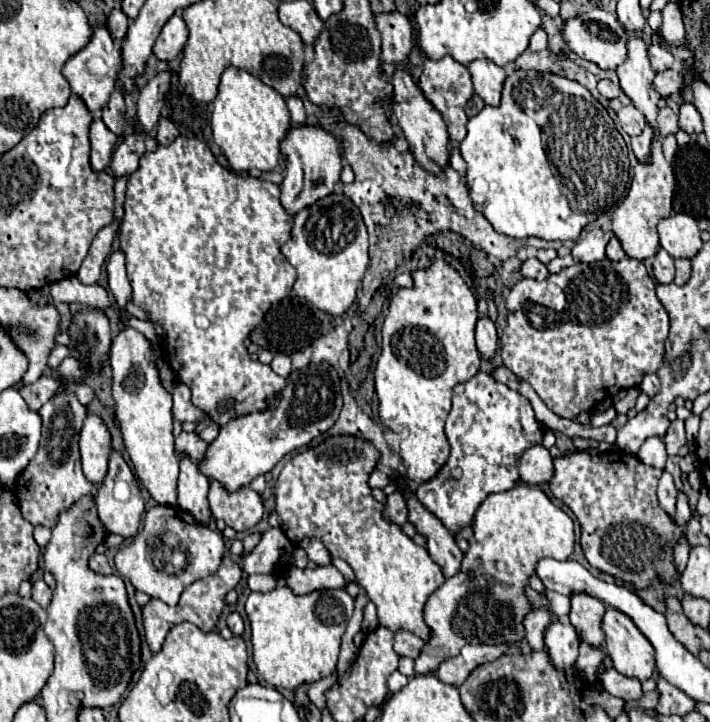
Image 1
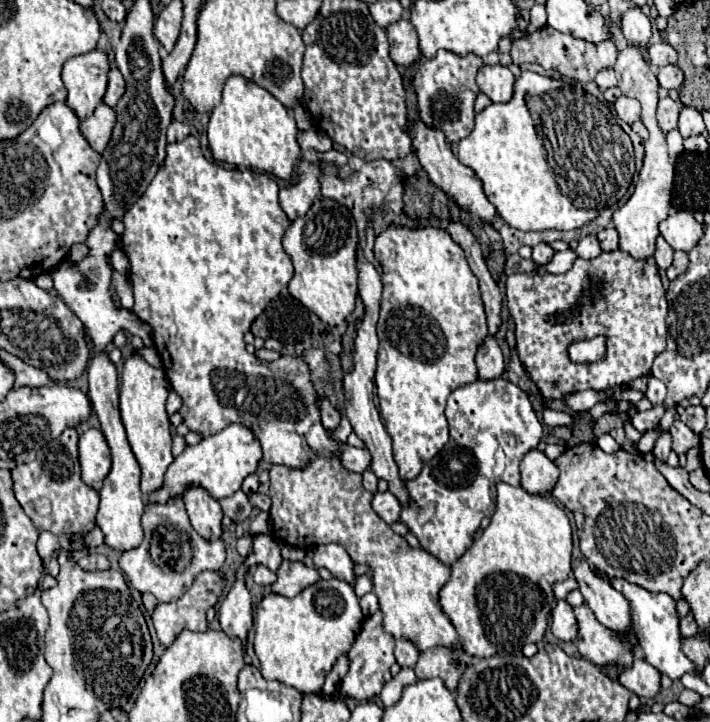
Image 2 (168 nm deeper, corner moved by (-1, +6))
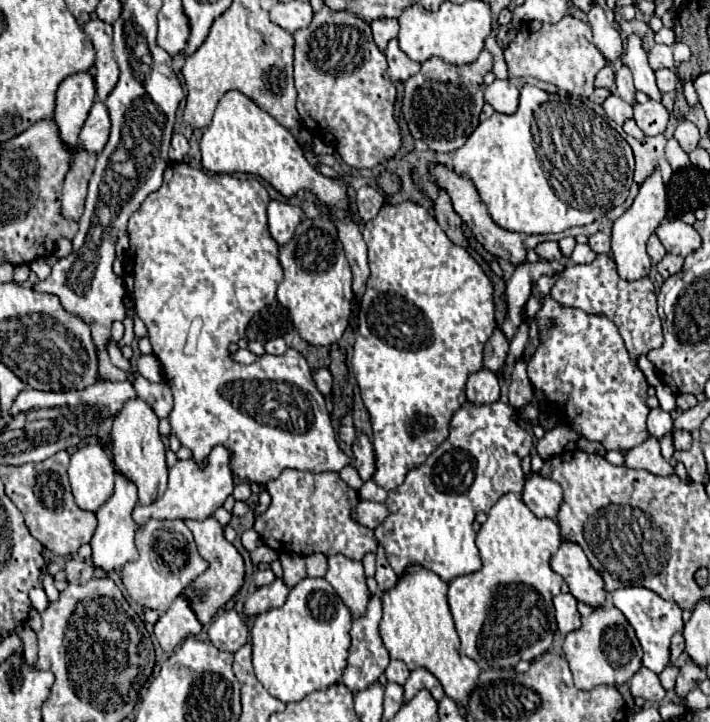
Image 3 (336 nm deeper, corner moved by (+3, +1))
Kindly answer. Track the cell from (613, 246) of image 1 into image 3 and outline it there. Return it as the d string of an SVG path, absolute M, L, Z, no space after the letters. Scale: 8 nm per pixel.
M596 233L590 237L588 245L592 247L594 253L610 253L610 235L606 233Z

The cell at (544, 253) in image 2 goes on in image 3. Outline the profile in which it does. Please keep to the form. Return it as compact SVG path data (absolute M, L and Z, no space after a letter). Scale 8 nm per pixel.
M544 241L544 243L536 245L536 253L538 253L542 259L546 259L546 261L556 261L556 259L562 257L560 247L558 247L556 241Z

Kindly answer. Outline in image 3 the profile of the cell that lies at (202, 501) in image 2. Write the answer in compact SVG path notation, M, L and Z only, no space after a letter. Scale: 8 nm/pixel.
M208 517L204 521L194 521L194 519L186 519L184 521L186 527L192 531L194 535L194 541L196 541L196 547L198 547L198 553L202 555L202 559L208 563L208 569L198 575L184 591L182 591L182 597L190 603L194 615L198 617L198 621L202 625L210 625L212 617L216 615L216 611L220 607L224 607L242 587L244 583L244 559L240 555L240 551L230 543L226 541L224 537L224 527L214 519L214 517Z

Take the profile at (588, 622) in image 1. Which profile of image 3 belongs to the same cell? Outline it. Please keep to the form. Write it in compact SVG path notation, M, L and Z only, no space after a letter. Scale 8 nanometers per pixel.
M612 603L596 609L588 617L582 617L582 627L570 631L564 637L562 651L570 665L574 685L582 691L590 691L596 685L628 683L642 667L642 647L636 639L636 633L622 611L616 609Z

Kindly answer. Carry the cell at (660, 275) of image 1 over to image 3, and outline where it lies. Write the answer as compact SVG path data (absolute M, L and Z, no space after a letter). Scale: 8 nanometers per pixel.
M656 233L650 235L650 239L648 239L648 255L652 257L654 263L658 263L666 255L666 249L662 247L662 243L660 243L660 239L658 239Z

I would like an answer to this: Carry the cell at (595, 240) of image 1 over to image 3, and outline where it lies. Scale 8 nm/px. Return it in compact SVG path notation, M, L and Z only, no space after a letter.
M580 243L576 245L574 253L570 255L570 261L576 263L576 265L588 265L594 259L596 259L596 253L590 249L590 245L580 245Z

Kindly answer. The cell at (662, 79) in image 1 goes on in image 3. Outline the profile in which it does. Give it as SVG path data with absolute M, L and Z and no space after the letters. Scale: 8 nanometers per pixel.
M658 69L658 71L656 71L656 81L658 81L658 89L660 89L662 93L666 93L666 91L676 91L676 87L678 87L678 83L680 83L678 75L676 75L672 69Z

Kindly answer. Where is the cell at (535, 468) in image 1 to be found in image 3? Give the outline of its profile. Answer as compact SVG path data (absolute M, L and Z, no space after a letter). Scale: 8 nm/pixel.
M532 473L530 479L526 479L522 501L536 517L554 519L562 505L562 489L560 485L556 485L556 481L546 479L540 473Z

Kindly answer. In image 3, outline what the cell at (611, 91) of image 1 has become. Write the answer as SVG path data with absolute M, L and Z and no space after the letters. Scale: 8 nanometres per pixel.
M606 65L604 69L598 71L594 85L596 87L606 87L606 89L610 89L614 85L614 69L612 69L612 65Z

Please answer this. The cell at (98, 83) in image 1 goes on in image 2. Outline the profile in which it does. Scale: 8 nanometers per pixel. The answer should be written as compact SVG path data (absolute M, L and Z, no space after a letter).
M100 48L70 58L62 68L62 80L68 90L68 106L80 120L88 118L102 104L108 86L110 60Z

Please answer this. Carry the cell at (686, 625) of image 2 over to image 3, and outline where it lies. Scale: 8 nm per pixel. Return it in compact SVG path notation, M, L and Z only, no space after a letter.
M676 633L670 643L670 663L676 663L676 659L680 657L682 651L684 651L684 637L682 637L682 633Z

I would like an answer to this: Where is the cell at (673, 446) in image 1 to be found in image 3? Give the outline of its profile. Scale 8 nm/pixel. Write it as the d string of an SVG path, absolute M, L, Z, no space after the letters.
M674 431L674 447L676 449L686 451L692 447L692 443L694 443L694 439L692 439L690 431Z

